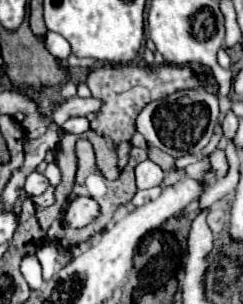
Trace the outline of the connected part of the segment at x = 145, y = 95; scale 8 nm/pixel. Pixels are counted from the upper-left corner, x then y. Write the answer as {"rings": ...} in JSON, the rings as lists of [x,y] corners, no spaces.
{"rings":[[[162,64],[162,66],[100,66],[90,72],[88,76],[88,86],[92,90],[92,96],[102,102],[102,108],[96,112],[94,120],[90,120],[90,128],[98,134],[108,138],[118,154],[118,168],[122,170],[128,164],[128,154],[132,150],[130,138],[136,132],[136,116],[140,110],[154,102],[162,100],[174,92],[180,90],[192,90],[192,88],[204,88],[206,78],[200,76],[196,70],[190,66],[172,66],[172,64]]]}

